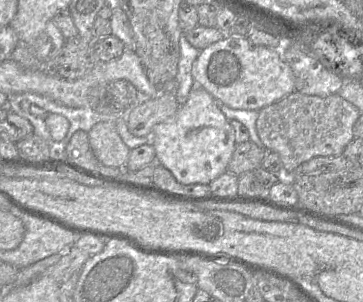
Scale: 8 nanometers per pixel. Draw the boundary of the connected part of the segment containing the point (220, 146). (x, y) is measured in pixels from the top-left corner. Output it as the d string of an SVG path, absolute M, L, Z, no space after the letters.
M195 84L187 101L180 106L172 120L154 126L150 143L155 149L156 164L164 167L181 184L209 184L228 171L236 146L234 129L218 106L217 100L205 89Z

